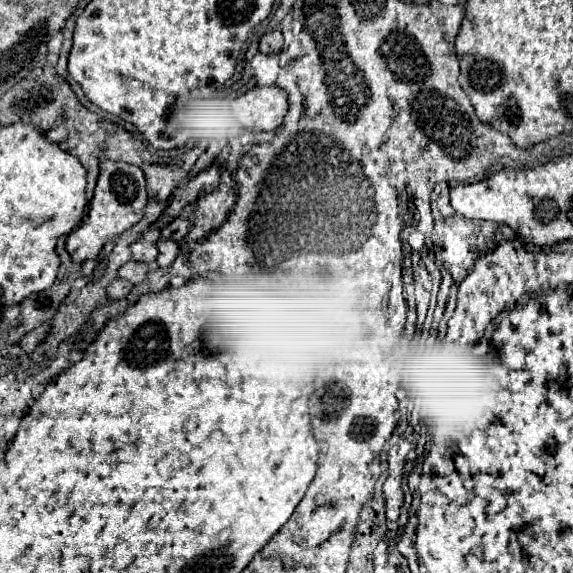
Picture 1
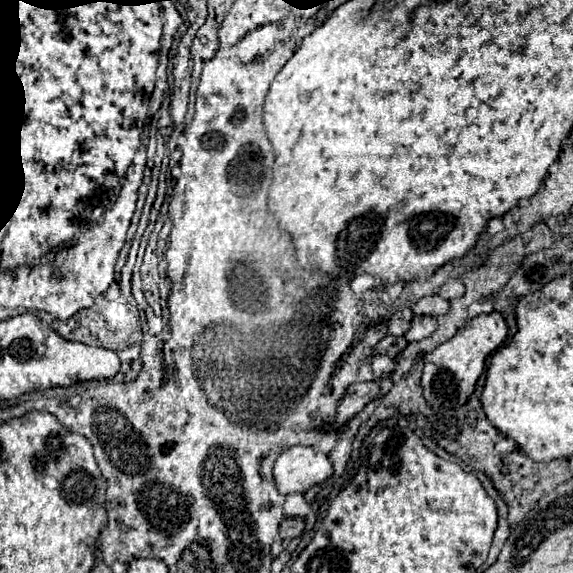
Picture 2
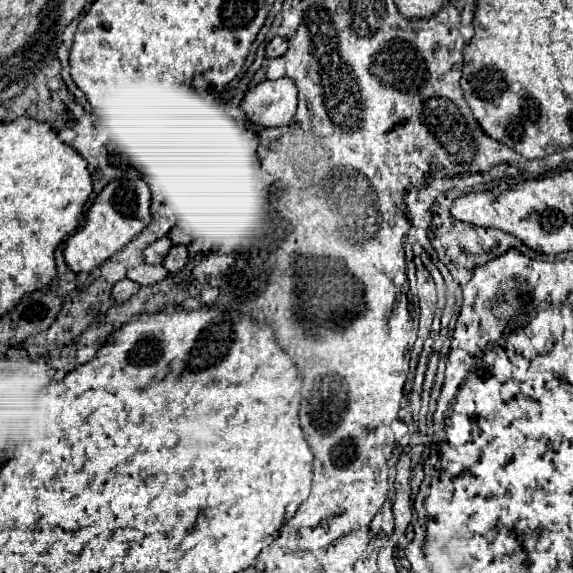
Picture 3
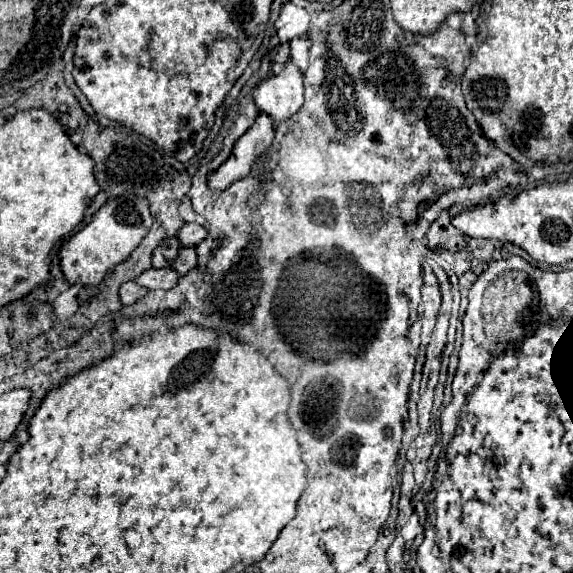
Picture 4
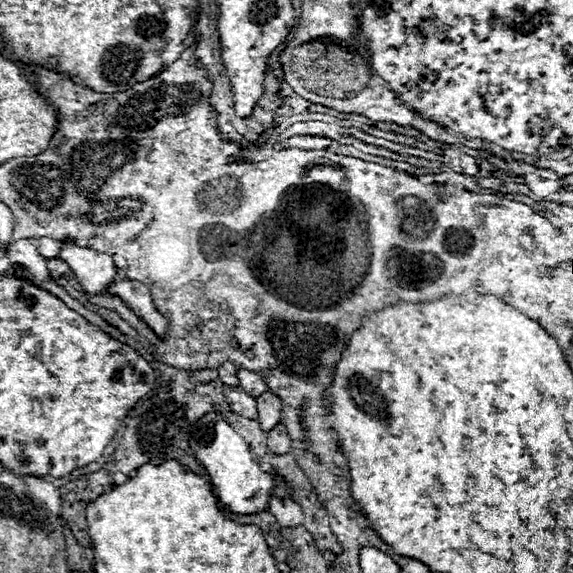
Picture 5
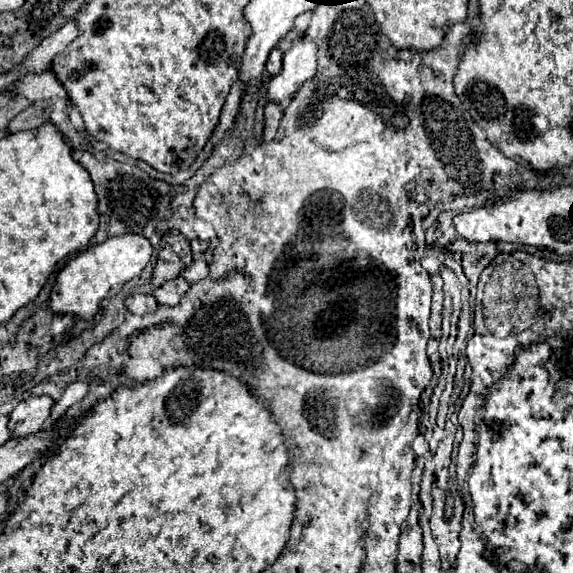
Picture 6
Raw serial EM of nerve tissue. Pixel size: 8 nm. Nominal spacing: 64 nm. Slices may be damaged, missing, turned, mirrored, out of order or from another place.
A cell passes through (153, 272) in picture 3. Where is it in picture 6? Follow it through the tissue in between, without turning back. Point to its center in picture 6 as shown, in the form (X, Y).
(171, 294)

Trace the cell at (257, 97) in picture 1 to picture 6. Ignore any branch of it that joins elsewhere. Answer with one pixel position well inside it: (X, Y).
(300, 65)

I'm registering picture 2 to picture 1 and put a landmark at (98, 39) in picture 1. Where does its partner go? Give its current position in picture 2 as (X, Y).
(467, 540)

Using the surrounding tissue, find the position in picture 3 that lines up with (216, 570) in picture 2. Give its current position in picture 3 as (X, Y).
(347, 1)

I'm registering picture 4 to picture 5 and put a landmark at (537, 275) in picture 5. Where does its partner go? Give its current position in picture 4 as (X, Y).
(322, 535)

